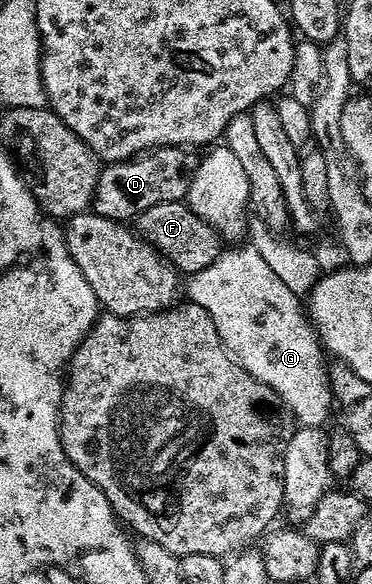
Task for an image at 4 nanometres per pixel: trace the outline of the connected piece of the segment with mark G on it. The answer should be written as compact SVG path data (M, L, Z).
M230 246L227 247L218 257L216 262L212 262L212 266L204 266L204 270L193 273L189 277L190 280L185 281L184 292L188 295L189 303L199 304L204 310L208 310L208 314L212 318L212 322L216 322L216 330L220 334L220 338L224 342L224 346L233 356L236 363L244 370L248 370L248 374L252 374L252 378L256 378L260 382L264 382L264 386L268 386L282 400L282 407L287 408L291 416L301 427L323 427L325 420L330 416L330 404L332 405L332 393L330 390L330 373L328 371L327 357L324 355L324 349L319 341L317 333L314 331L313 325L310 323L307 313L302 313L299 297L292 294L292 290L288 290L288 286L284 286L284 282L280 282L280 278L276 278L276 273L264 263L264 258L260 258L260 253L249 246Z

